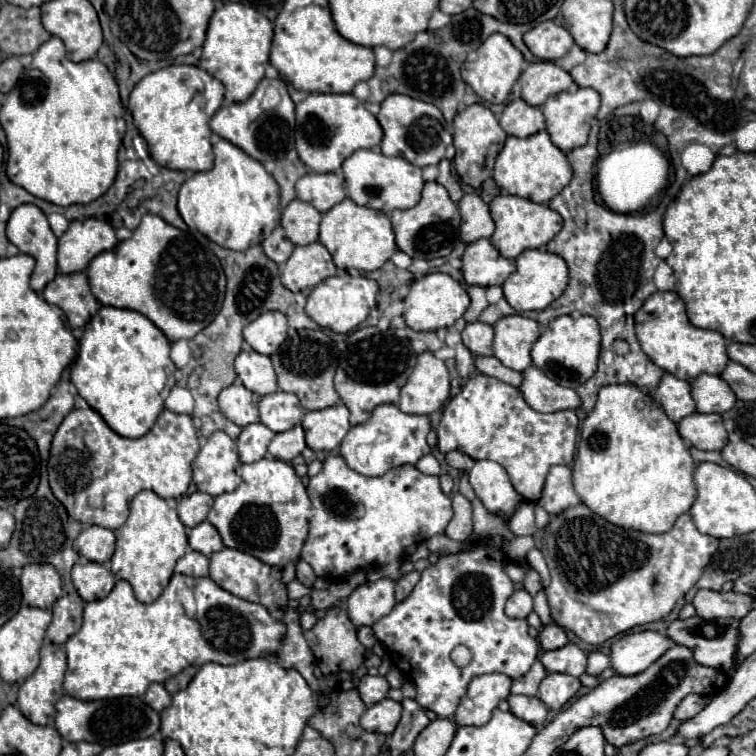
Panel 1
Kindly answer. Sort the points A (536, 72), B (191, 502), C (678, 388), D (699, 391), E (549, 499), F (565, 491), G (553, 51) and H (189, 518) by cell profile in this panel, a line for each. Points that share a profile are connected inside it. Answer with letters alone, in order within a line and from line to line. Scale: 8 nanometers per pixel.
A
B H
C
D
E F
G

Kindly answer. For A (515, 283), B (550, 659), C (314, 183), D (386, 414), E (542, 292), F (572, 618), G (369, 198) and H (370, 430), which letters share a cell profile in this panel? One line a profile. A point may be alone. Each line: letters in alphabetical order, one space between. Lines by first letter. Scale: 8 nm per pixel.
A E
B
C
D H
F
G

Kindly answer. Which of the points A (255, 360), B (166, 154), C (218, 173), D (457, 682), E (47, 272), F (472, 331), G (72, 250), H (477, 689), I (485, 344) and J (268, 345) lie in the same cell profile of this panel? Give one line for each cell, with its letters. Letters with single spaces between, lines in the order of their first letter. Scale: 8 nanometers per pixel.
A
B
C
D
E
F I
G
H
J

